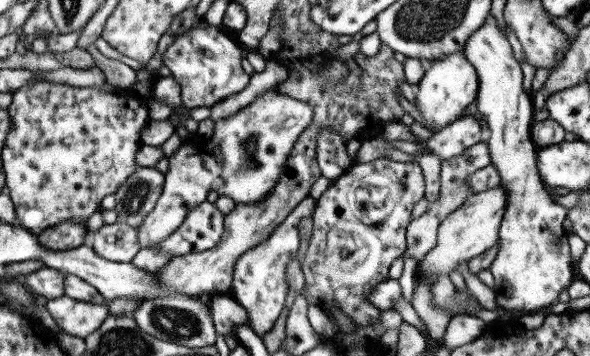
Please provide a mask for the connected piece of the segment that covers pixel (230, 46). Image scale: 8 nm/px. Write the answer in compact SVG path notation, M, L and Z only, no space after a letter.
M203 21L199 22L194 29L175 37L175 40L160 54L161 65L168 67L169 77L179 86L180 104L186 109L193 107L210 107L233 95L239 93L249 83L250 75L240 67L242 47L236 42L229 32L221 27L213 27Z

